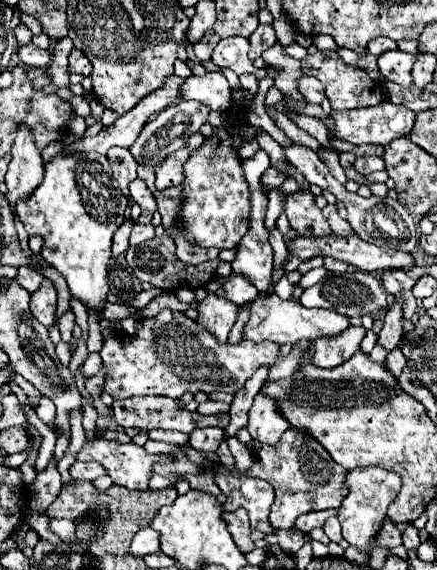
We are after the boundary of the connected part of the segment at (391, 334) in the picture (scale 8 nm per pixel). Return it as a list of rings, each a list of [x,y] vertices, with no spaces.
[[[395,299],[393,305],[387,309],[383,319],[383,329],[379,333],[379,343],[391,351],[399,345],[399,339],[403,335],[403,301]]]

